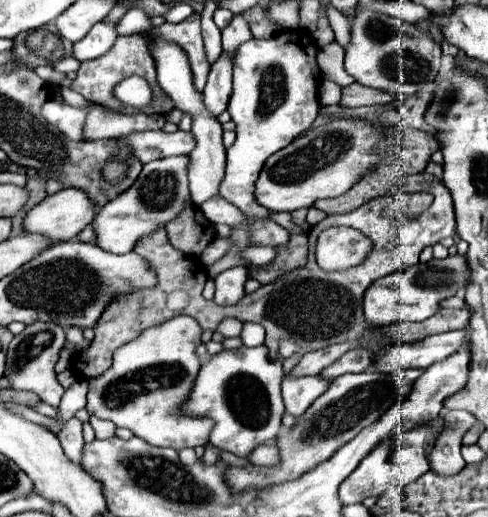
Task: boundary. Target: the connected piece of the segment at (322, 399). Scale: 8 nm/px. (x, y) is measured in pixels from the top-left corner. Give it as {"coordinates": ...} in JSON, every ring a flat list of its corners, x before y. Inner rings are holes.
{"coordinates":[[366,370,360,374,344,374,332,380,330,388,318,396,318,400,296,420,296,426,288,430,284,436,278,436,278,448,282,462,276,468,248,466,236,468,230,466,226,472,226,480,232,490,244,490,248,486,268,488,280,484,284,480,294,480,304,472,312,470,316,464,328,460,338,448,358,436,366,426,376,422,384,412,388,412,396,402,402,402,410,394,410,382,400,374,386,374,378,370]]}

